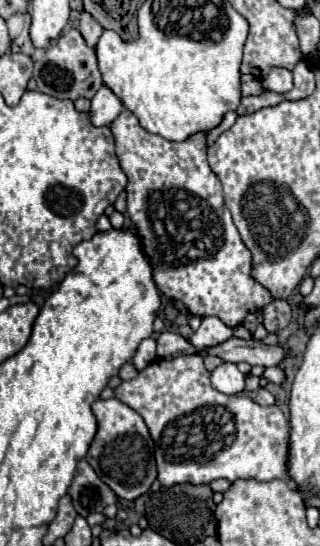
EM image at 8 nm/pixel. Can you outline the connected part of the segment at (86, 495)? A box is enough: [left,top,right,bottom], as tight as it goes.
[69,459,117,517]

